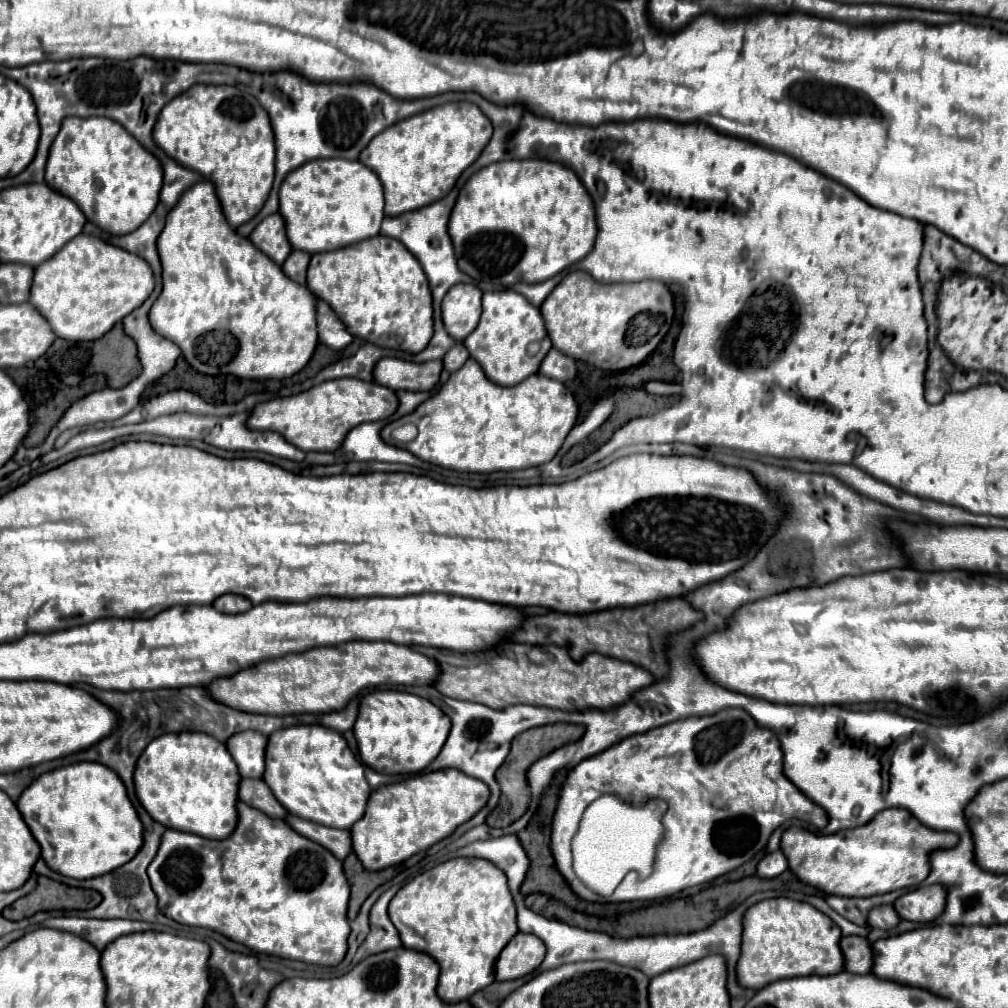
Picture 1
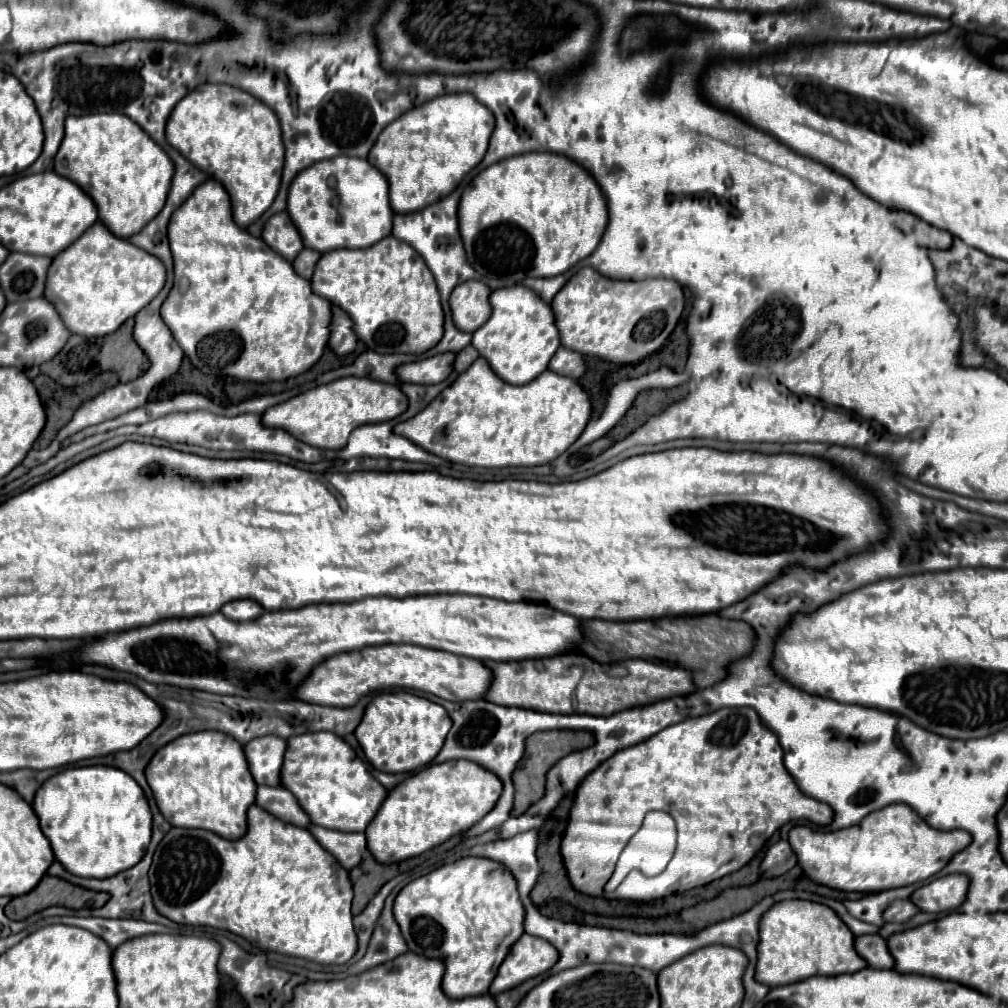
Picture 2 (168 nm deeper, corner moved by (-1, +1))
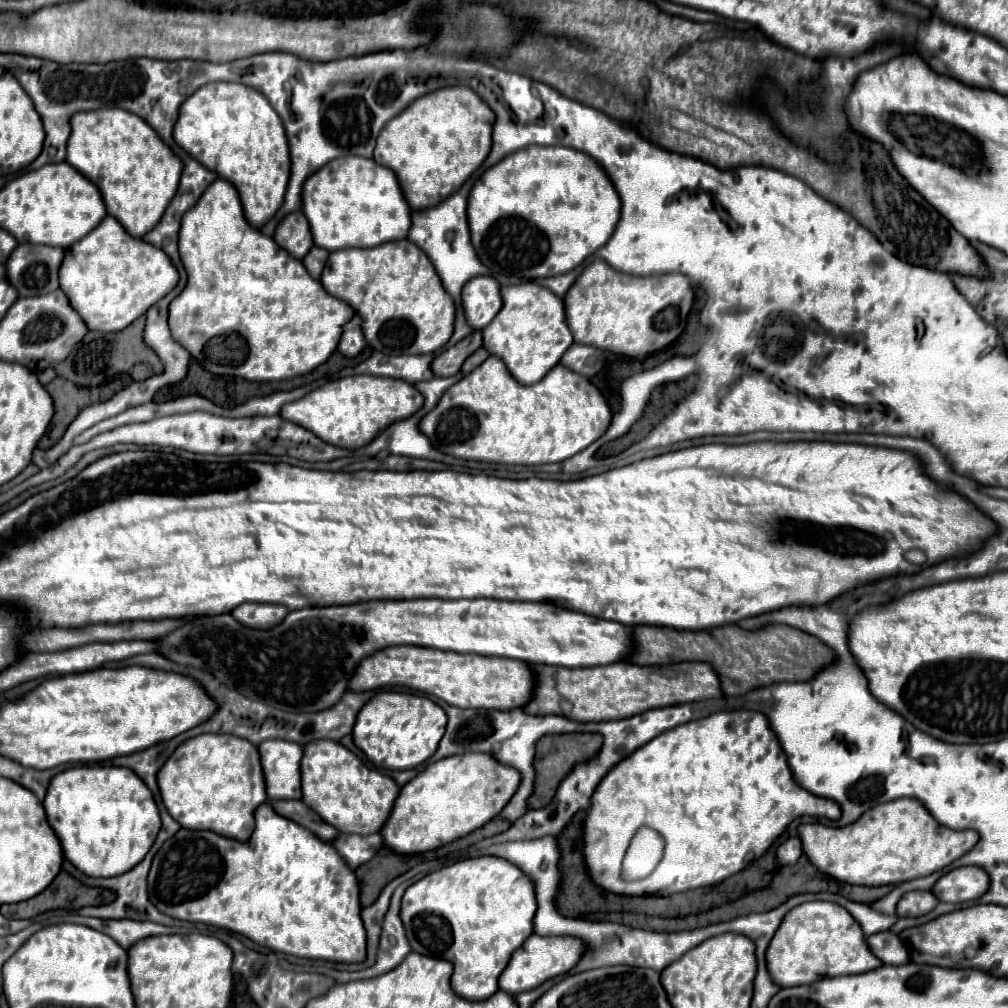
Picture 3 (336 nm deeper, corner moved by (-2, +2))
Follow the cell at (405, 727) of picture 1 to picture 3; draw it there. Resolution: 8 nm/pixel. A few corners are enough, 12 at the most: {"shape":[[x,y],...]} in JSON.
{"shape":[[381,691],[359,711],[353,743],[383,769],[437,751],[445,711]]}

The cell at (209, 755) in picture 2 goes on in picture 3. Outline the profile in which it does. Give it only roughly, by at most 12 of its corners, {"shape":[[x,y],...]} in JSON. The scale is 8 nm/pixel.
{"shape":[[207,733],[161,767],[185,829],[247,841],[267,801],[259,751]]}

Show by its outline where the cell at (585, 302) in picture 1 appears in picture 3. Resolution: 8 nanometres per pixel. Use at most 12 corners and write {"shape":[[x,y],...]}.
{"shape":[[589,263],[565,295],[575,343],[645,357],[683,333],[685,275]]}

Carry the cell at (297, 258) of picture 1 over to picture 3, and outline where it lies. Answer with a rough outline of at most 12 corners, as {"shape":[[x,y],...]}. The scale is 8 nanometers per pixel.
{"shape":[[313,247],[303,263],[313,279],[321,277],[329,251]]}

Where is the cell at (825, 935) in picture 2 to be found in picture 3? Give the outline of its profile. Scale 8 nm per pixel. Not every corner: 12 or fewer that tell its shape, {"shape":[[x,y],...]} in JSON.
{"shape":[[849,911],[787,913],[767,949],[779,987],[881,965]]}

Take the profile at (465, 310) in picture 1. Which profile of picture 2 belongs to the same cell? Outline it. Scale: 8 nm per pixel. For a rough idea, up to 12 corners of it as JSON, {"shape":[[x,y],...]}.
{"shape":[[470,280],[450,294],[454,326],[474,332],[490,318],[490,288]]}

